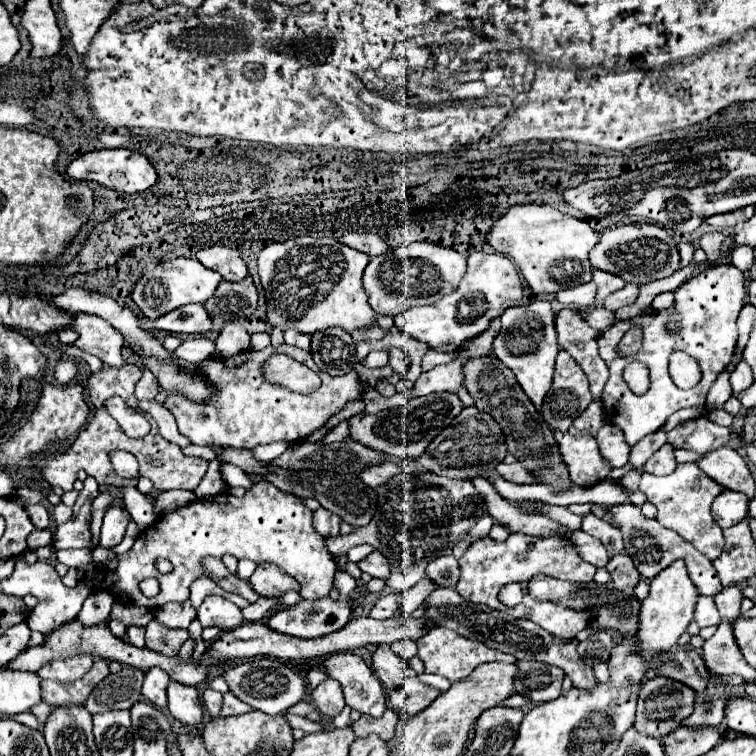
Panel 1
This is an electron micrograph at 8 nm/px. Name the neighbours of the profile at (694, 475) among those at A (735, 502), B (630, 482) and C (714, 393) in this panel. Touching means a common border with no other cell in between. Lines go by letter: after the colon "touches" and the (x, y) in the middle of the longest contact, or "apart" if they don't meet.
A: touches (711, 512)
B: touches (639, 480)
C: apart

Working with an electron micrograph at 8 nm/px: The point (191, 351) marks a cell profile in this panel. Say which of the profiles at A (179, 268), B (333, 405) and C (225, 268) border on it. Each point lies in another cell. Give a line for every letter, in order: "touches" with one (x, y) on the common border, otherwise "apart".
A: apart
B: touches (205, 360)
C: apart

